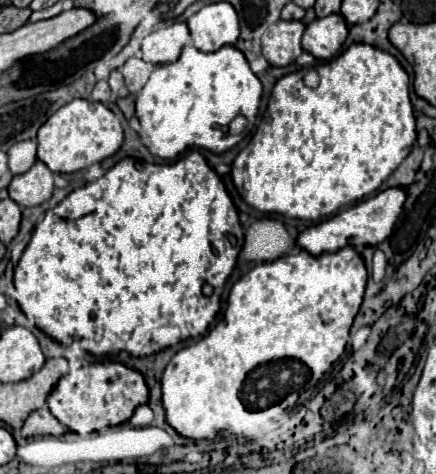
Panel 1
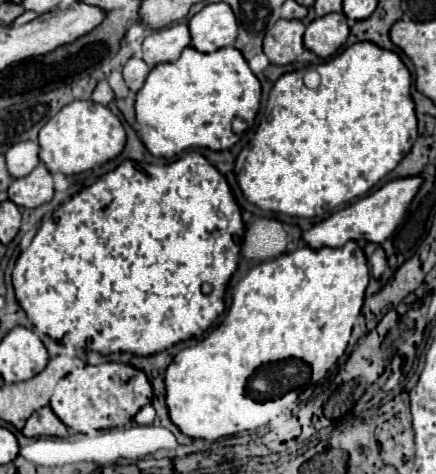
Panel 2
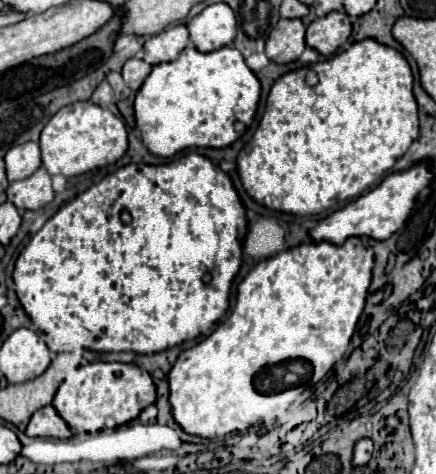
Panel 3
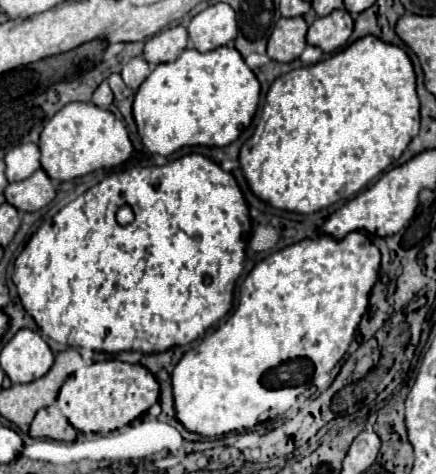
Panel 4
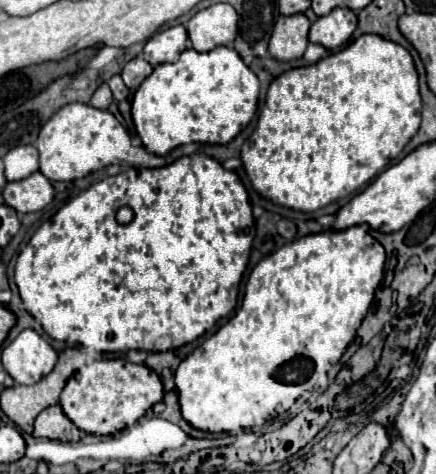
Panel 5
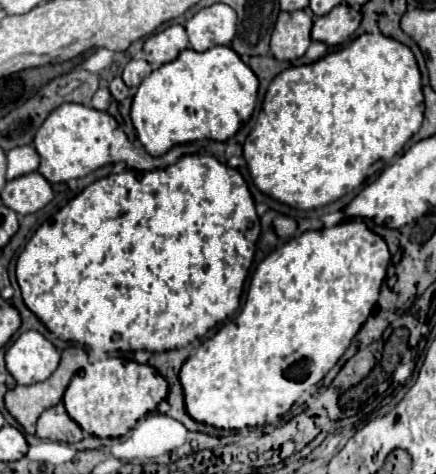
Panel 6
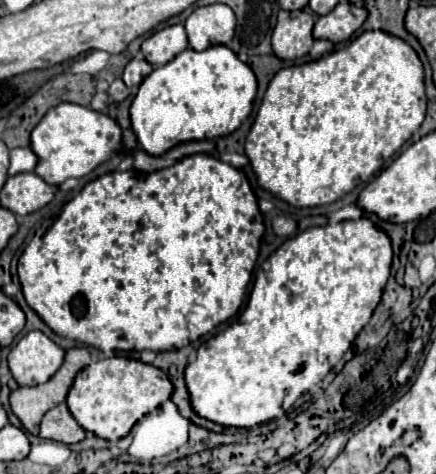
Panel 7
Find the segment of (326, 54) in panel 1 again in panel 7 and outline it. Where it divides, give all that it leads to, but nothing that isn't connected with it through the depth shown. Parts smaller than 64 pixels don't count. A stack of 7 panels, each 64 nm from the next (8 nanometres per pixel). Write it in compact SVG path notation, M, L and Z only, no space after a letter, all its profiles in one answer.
M340 2L336 8L324 16L320 16L314 24L314 38L324 38L334 44L348 40L368 18L368 10L364 6L352 2Z

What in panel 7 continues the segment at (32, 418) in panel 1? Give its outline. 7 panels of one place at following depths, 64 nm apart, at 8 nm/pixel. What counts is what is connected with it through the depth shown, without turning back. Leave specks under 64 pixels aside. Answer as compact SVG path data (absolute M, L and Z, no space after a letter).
M62 402L46 412L40 424L40 438L56 440L62 444L78 444L84 440L84 428L70 414L68 406Z

